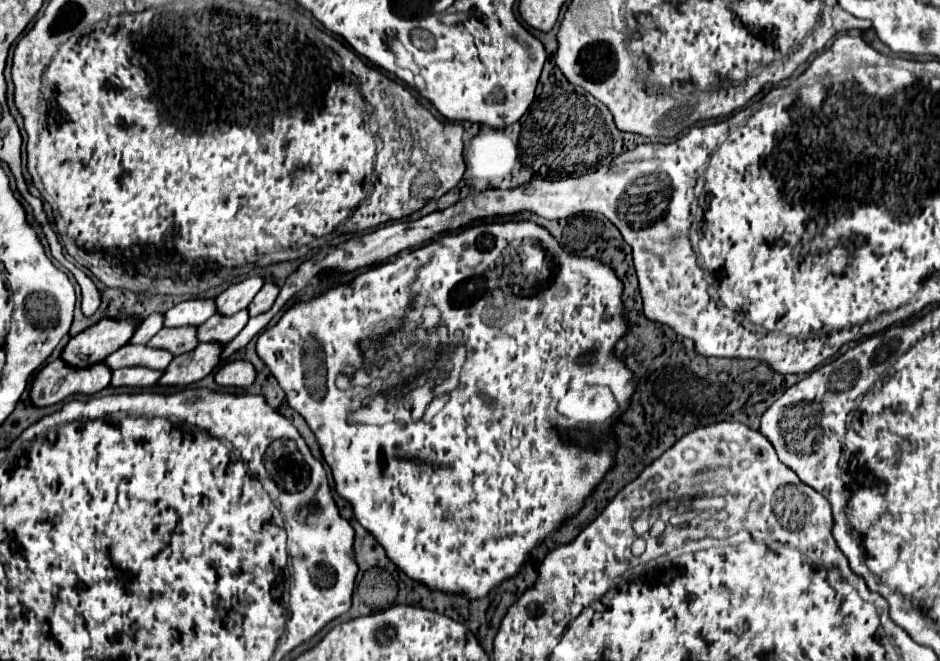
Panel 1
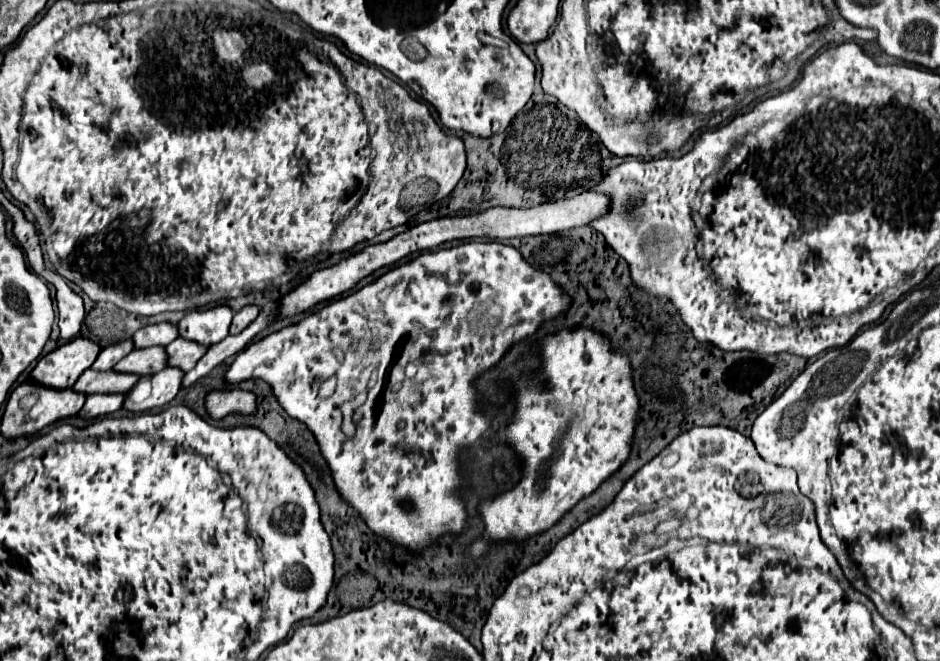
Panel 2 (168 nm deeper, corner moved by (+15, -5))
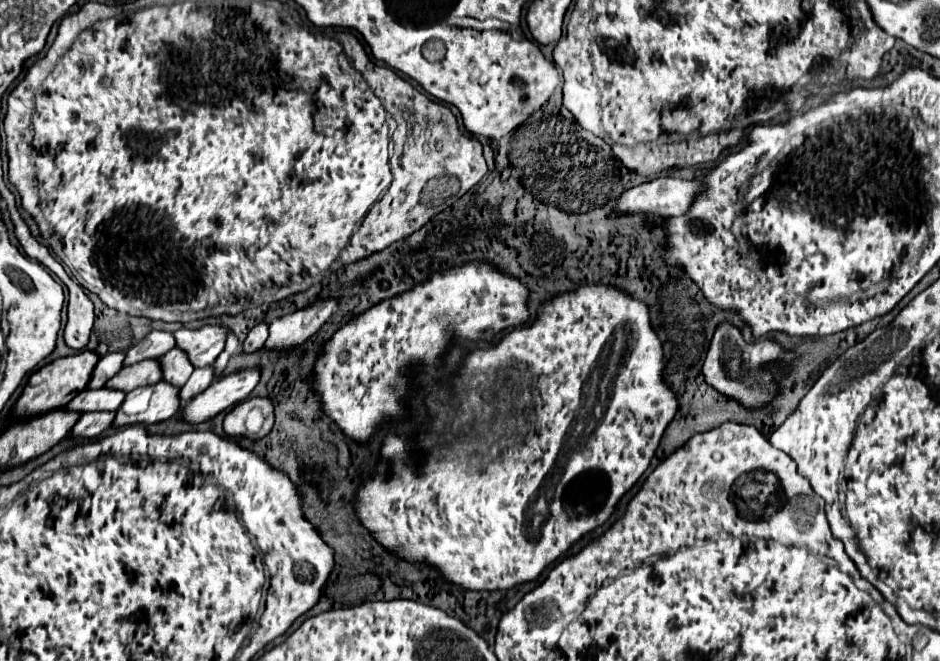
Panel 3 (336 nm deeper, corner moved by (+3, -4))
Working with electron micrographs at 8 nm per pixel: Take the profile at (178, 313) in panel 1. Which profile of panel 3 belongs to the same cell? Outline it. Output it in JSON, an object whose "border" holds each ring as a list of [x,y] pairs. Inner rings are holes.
{"border":[[[152,331],[148,337],[144,337],[140,343],[136,343],[132,349],[126,351],[124,367],[134,365],[144,359],[158,359],[160,355],[168,353],[176,345],[176,339],[168,331]]]}

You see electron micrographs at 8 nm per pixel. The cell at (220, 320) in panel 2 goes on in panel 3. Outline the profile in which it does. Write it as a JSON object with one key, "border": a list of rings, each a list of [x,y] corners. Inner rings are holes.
{"border":[[[202,327],[202,329],[178,329],[174,333],[176,347],[182,349],[194,367],[208,367],[216,361],[224,349],[228,331],[224,327]]]}

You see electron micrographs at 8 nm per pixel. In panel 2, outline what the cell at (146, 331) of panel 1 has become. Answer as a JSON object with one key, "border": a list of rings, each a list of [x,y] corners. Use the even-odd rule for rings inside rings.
{"border":[[[132,338],[120,340],[120,342],[116,342],[116,344],[108,344],[108,346],[102,348],[102,352],[98,354],[98,358],[96,358],[96,362],[92,364],[92,368],[96,368],[96,370],[114,368],[114,364],[116,364],[120,358],[124,358],[132,348],[134,348]]]}

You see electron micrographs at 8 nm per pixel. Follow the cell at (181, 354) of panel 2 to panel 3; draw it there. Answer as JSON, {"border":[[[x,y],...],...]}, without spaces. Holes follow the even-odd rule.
{"border":[[[176,347],[170,349],[168,353],[164,353],[158,359],[158,363],[162,367],[162,379],[174,387],[182,387],[194,371],[188,357],[184,357],[184,353],[180,353],[180,349],[176,349]]]}

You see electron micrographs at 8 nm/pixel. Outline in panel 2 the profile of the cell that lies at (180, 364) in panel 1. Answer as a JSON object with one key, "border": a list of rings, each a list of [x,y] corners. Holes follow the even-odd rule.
{"border":[[[168,366],[162,372],[152,374],[152,378],[150,378],[152,380],[152,394],[140,404],[126,400],[124,408],[130,412],[148,412],[152,408],[160,408],[160,406],[168,404],[178,394],[178,390],[182,386],[182,378],[184,378],[184,372],[176,366]]]}

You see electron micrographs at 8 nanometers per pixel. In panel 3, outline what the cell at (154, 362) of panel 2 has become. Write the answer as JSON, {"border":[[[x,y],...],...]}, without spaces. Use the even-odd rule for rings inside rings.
{"border":[[[156,359],[152,361],[140,361],[136,365],[130,365],[128,369],[120,369],[112,379],[108,379],[108,389],[118,389],[124,393],[130,393],[144,385],[156,385],[162,379],[160,365]]]}

